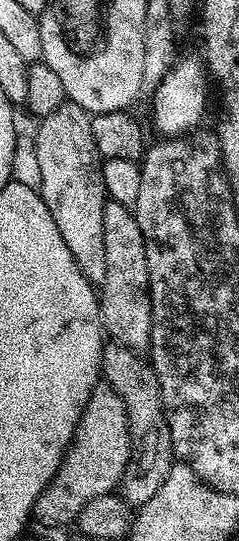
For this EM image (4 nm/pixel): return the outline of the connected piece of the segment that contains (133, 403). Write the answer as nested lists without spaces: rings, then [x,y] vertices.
[[[108,342],[103,349],[102,378],[115,390],[117,397],[125,401],[125,413],[129,417],[131,434],[131,460],[123,474],[121,498],[128,507],[138,509],[161,489],[161,481],[169,477],[171,464],[176,462],[173,441],[161,401],[161,385],[150,362],[140,352],[120,343]]]

